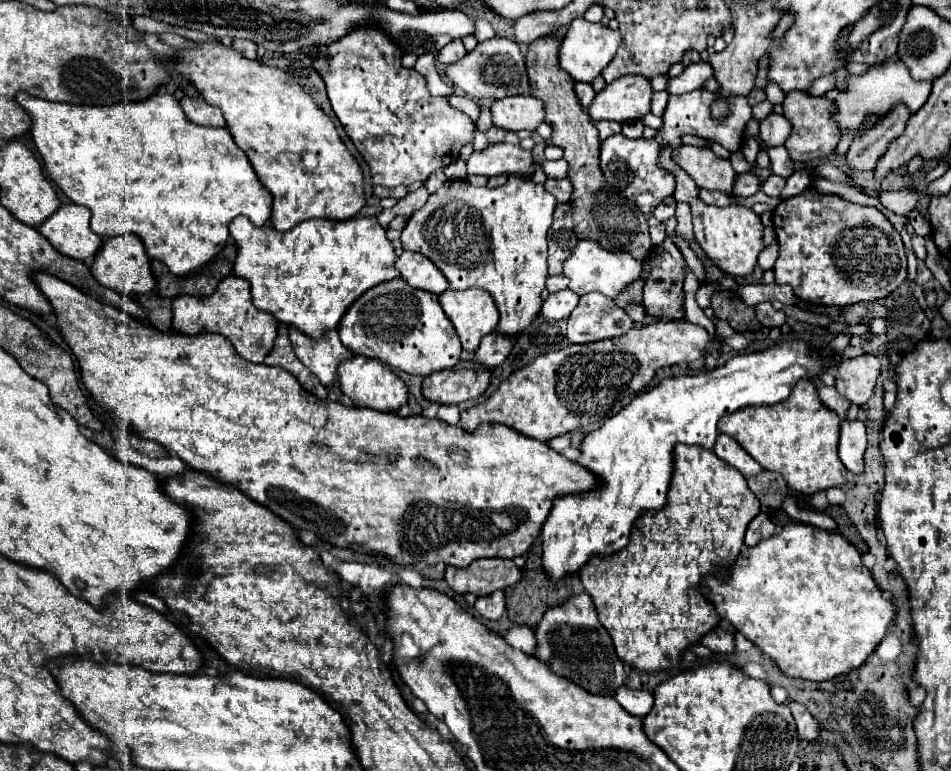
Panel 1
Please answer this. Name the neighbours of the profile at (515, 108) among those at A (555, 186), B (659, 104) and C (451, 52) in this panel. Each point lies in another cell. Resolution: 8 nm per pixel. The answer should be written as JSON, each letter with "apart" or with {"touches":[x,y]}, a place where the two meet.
{"A":"apart","B":"apart","C":"apart"}

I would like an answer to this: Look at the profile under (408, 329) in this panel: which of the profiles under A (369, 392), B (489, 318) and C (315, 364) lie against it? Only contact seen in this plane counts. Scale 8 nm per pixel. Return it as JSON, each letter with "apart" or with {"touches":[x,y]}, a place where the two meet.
{"A":{"touches":[377,360]},"B":{"touches":[451,324]},"C":{"touches":[343,343]}}

